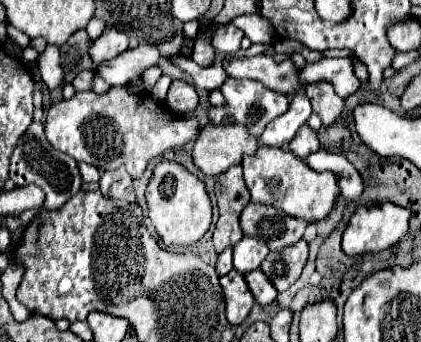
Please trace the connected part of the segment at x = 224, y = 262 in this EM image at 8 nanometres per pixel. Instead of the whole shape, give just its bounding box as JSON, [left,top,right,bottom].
[216,247,232,275]

